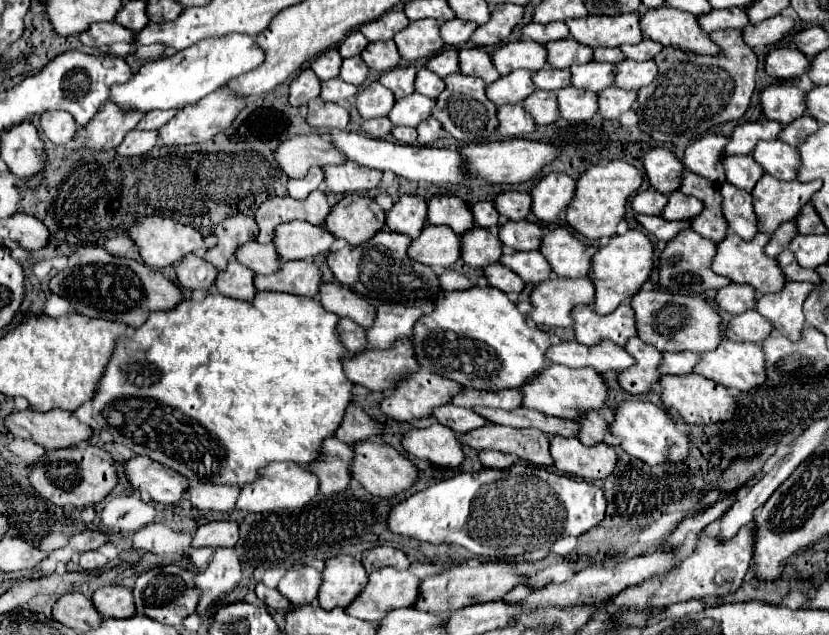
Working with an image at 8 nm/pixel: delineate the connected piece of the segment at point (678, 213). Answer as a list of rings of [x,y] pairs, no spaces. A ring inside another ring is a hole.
[[[675,191],[669,195],[669,205],[663,209],[661,217],[669,221],[681,221],[681,219],[693,219],[703,211],[703,205],[697,197],[689,197],[681,191]]]

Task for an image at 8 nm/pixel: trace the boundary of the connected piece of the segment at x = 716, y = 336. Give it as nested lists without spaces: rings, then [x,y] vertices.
[[[641,289],[637,295],[631,297],[631,307],[635,309],[639,337],[645,343],[653,345],[657,351],[707,353],[717,349],[723,339],[723,319],[717,313],[717,309],[701,295],[683,295],[661,289],[653,291]]]

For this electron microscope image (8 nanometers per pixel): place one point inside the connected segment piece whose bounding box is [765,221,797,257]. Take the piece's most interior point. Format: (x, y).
(780, 240)

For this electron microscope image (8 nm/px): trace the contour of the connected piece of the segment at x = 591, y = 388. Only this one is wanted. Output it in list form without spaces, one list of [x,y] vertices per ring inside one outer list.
[[[549,365],[537,379],[521,387],[523,391],[523,407],[537,409],[545,415],[555,415],[555,417],[565,417],[565,419],[579,419],[581,415],[589,411],[599,411],[607,409],[607,399],[609,399],[609,389],[605,385],[605,379],[601,373],[593,371],[591,367],[585,369],[571,369],[565,365]]]

